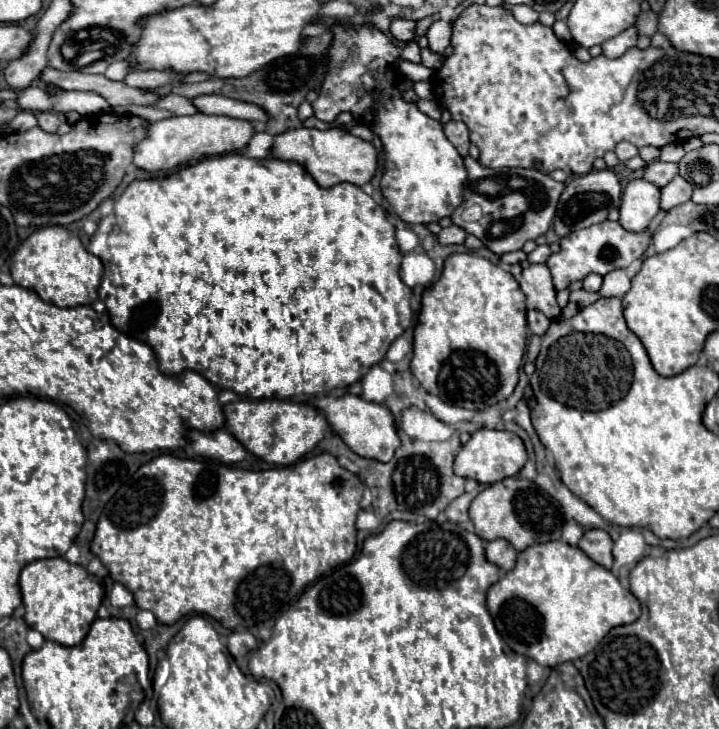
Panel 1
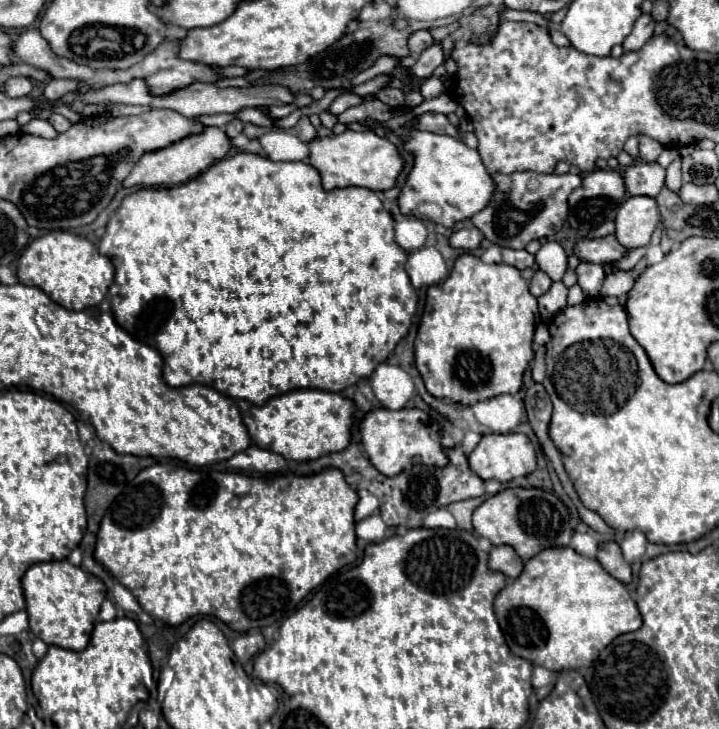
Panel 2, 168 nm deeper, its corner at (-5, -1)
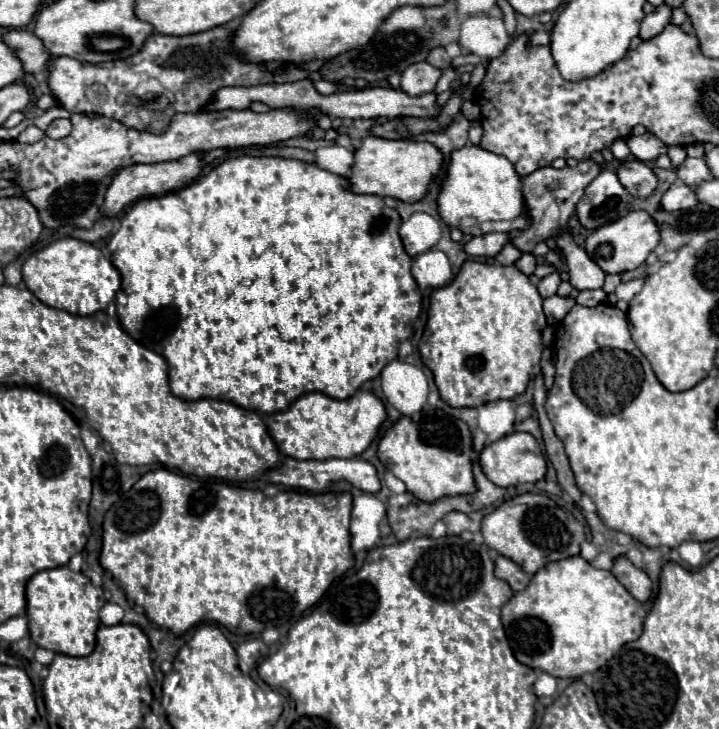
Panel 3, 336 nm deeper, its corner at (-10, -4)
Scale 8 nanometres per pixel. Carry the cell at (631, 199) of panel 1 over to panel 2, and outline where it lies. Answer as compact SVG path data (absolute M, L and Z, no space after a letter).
M629 196L617 212L615 218L615 236L627 248L647 246L651 234L661 220L659 206L655 198L649 196Z

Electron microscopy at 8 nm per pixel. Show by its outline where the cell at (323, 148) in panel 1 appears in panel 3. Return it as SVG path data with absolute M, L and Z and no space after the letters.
M368 135L362 147L354 153L354 161L356 163L352 167L350 177L354 193L370 193L378 197L392 197L406 203L416 203L426 197L430 183L442 171L444 153L428 141L412 141L412 139L390 141Z

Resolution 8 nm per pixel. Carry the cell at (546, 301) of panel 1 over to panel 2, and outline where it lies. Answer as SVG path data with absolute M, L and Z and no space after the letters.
M537 270L535 274L533 274L533 278L529 280L529 292L535 296L535 298L539 298L539 296L543 296L549 288L551 288L551 278L543 272L543 270Z

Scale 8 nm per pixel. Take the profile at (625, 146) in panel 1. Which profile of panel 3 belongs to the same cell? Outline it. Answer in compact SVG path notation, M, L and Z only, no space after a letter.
M644 133L640 137L628 137L628 147L632 151L632 155L640 161L656 161L658 155L664 155L666 153L666 145L652 133Z

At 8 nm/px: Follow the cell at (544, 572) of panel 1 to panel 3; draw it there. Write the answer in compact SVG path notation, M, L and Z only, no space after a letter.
M580 555L548 563L532 577L524 593L516 593L502 607L502 625L514 657L526 667L562 679L578 679L584 673L594 673L604 667L622 645L640 637L642 623L644 617L640 617L640 603L624 589L624 585L610 571L592 567Z

